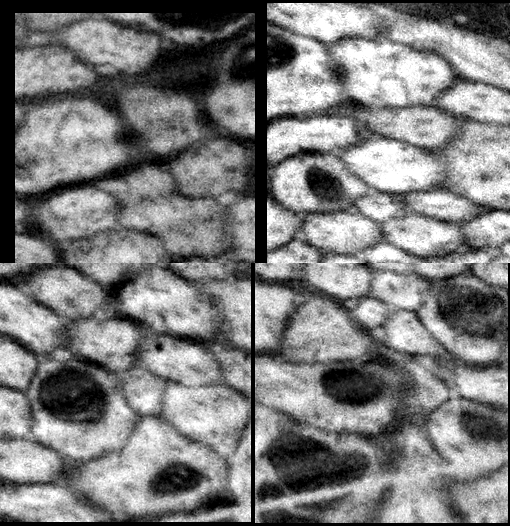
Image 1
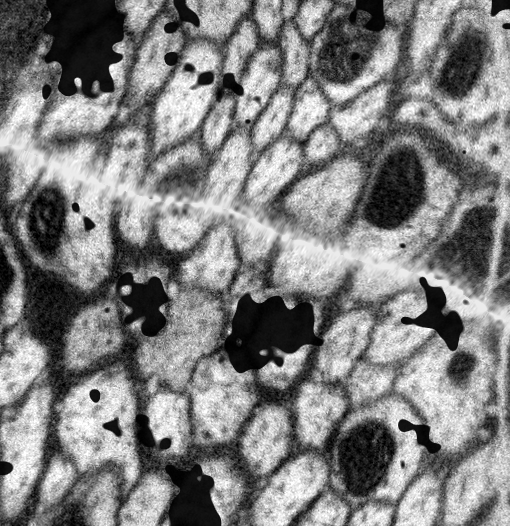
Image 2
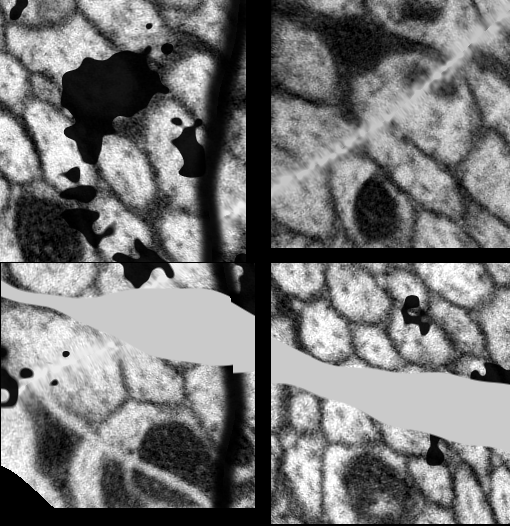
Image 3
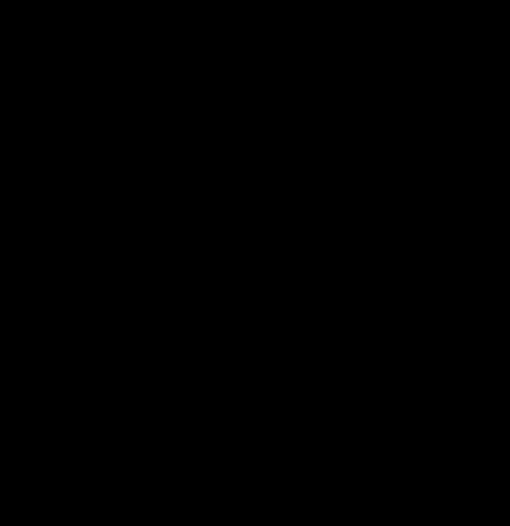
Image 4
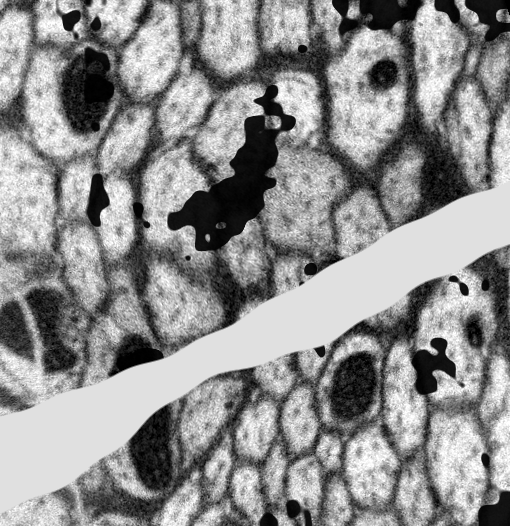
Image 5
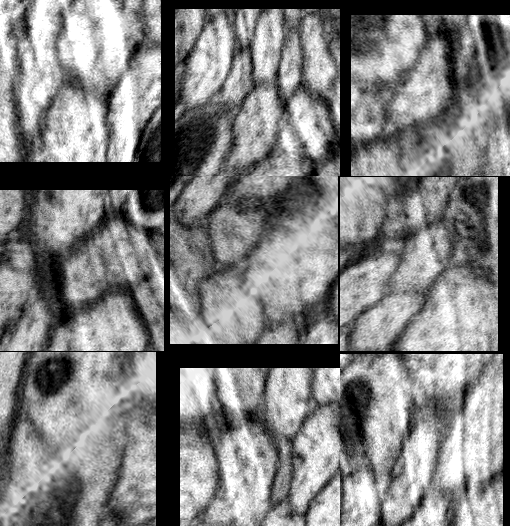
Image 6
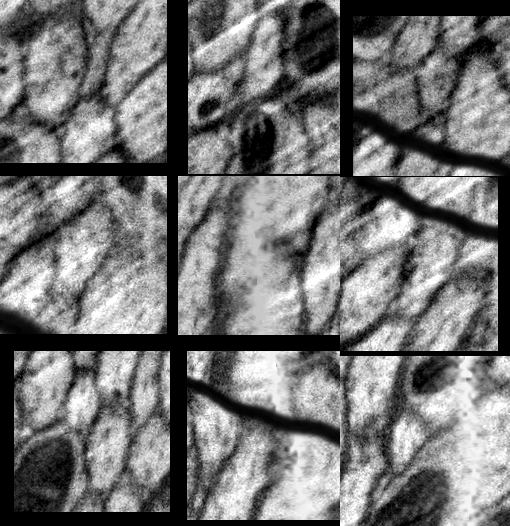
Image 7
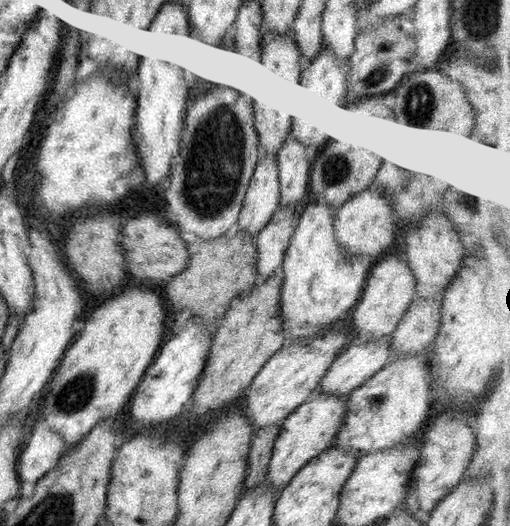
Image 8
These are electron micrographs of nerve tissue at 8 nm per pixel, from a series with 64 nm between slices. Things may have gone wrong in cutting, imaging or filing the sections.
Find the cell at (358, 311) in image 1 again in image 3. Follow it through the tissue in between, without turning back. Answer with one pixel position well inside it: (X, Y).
(301, 412)

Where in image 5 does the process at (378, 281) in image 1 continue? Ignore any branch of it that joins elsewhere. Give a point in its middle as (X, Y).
(244, 487)

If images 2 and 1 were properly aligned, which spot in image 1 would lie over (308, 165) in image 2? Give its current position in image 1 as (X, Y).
(358, 308)

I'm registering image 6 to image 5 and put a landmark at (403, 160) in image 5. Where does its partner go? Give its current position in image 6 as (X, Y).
(74, 305)

